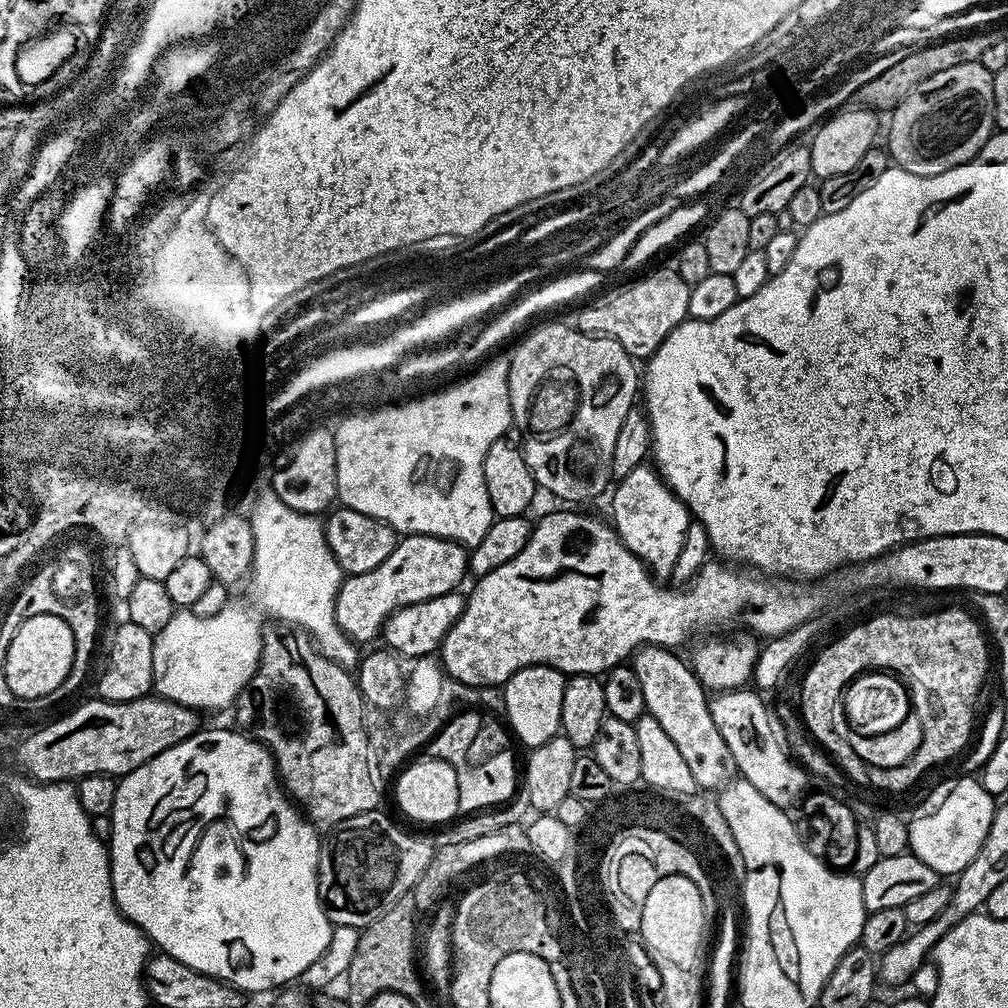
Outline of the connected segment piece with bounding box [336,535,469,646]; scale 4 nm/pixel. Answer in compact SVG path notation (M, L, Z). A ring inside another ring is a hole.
M409 536L397 539L396 549L386 558L386 562L378 562L374 570L366 570L366 574L348 576L340 583L336 599L336 621L338 626L357 645L363 646L367 640L381 635L384 624L400 608L405 608L418 602L426 602L430 598L438 598L447 592L457 591L461 586L460 579L464 572L469 571L469 553L464 545L456 544L453 540L443 540L437 536Z

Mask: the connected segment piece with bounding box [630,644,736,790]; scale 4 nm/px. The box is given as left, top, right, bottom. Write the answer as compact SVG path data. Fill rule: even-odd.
M649 644L637 648L632 653L630 666L634 670L634 674L638 674L642 685L642 695L646 697L645 713L658 718L662 730L666 730L666 735L674 741L674 746L678 746L682 759L686 761L686 766L690 766L690 774L694 774L697 789L712 790L708 788L713 788L713 790L716 790L721 787L722 782L733 779L736 772L736 763L726 746L726 742L722 742L722 734L718 734L718 726L714 726L714 718L708 709L709 693L701 684L699 678L692 673L691 667L685 661L683 664L676 655L675 651L659 648L656 644Z

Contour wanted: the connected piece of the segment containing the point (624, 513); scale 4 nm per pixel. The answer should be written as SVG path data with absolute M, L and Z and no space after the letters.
M652 466L630 470L630 474L626 474L626 478L619 481L615 487L611 489L613 492L610 523L616 530L617 538L626 546L626 550L630 550L630 554L634 554L648 567L648 571L657 581L667 581L674 570L674 562L678 562L678 554L682 554L682 542L686 542L686 530L690 523L687 506L668 489L668 485L661 480L660 473Z

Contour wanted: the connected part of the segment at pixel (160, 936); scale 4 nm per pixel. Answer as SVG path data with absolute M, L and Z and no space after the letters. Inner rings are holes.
M208 728L194 733L186 742L162 750L149 762L128 772L117 783L116 797L112 807L112 835L110 839L110 859L112 861L112 889L116 905L130 922L147 934L149 941L156 944L161 953L186 962L194 970L233 984L245 994L279 990L299 981L312 962L327 949L332 940L334 925L324 913L320 904L320 891L316 875L320 861L322 836L302 815L301 809L286 795L276 770L276 761L264 745L252 739L243 731L231 732L228 728Z

